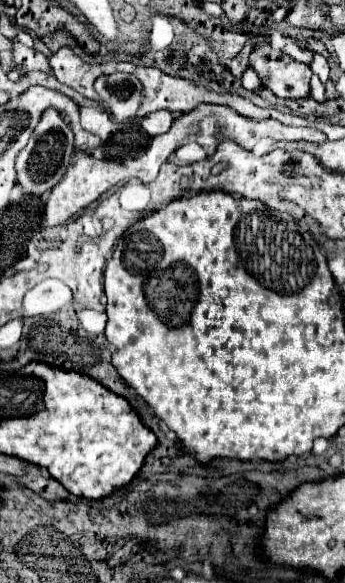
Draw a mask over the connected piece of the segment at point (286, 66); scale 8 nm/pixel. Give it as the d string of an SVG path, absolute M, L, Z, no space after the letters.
M270 43L254 47L250 53L250 67L262 79L276 97L302 99L310 93L312 69L306 63L292 59L290 55L274 49Z

